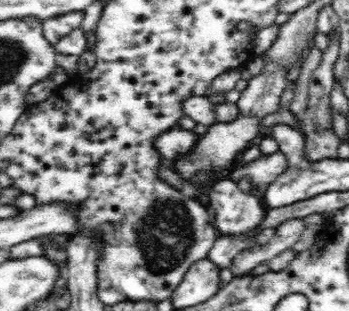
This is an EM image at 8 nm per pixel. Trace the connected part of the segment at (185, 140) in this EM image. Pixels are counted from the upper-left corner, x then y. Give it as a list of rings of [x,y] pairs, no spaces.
[[[179,126],[161,132],[156,138],[156,151],[165,159],[176,162],[182,156],[188,156],[194,148],[198,135],[194,131]]]

